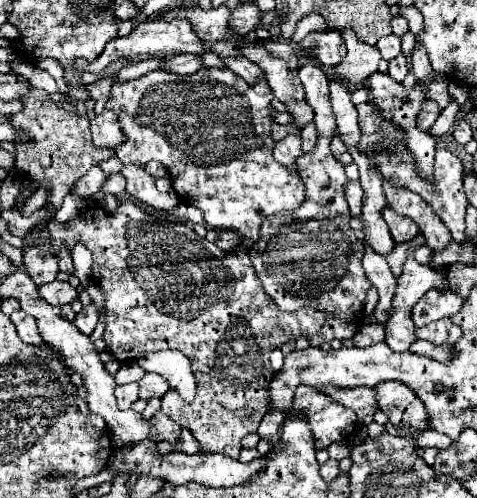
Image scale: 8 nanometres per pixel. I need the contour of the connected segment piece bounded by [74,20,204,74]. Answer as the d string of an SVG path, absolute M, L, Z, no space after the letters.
M150 20L150 22L142 22L138 24L128 36L124 38L114 38L106 44L104 52L94 60L94 62L82 62L82 58L78 62L74 62L76 70L82 72L94 72L94 74L102 74L104 68L118 60L118 58L136 58L136 56L144 56L144 58L164 58L168 54L180 54L180 52L190 52L190 54L202 54L202 46L204 42L196 36L196 32L192 30L188 20L174 20L174 22L164 22L164 20Z

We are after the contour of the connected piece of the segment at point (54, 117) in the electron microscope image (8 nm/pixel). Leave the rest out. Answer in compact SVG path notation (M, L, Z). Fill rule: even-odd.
M30 90L26 98L22 98L24 110L10 116L10 122L16 128L26 128L30 130L32 140L30 142L20 142L16 144L18 156L16 156L16 166L28 174L28 178L42 182L48 180L44 186L48 190L48 208L54 214L60 210L60 204L64 196L70 192L70 186L82 178L94 164L100 164L102 160L110 158L114 150L110 148L98 148L90 142L90 120L86 116L72 116L72 110L60 108L58 102L52 100L52 96L46 90Z

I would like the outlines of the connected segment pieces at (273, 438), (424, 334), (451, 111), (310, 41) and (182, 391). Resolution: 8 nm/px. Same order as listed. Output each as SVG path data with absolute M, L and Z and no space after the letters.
M273 410L264 416L258 427L257 433L260 439L268 438L270 449L274 448L278 440L280 440L279 428L284 419L285 414L283 415L280 411Z
M442 318L438 322L432 322L428 326L422 326L416 330L416 338L420 340L428 340L434 346L442 346L442 344L456 344L456 340L460 338L460 328L456 324L452 324L450 318Z
M450 102L448 104L448 108L438 116L438 120L432 124L432 128L428 130L428 134L432 136L432 138L442 138L444 134L448 134L450 132L450 128L452 128L452 124L454 124L454 120L456 120L456 114L458 114L458 104L456 102Z
M320 30L310 32L300 44L298 50L304 56L318 60L322 66L336 66L346 56L346 46L342 36L336 30Z
M166 350L145 353L137 359L146 372L156 372L176 389L182 400L192 402L196 396L197 384L188 358L181 352Z

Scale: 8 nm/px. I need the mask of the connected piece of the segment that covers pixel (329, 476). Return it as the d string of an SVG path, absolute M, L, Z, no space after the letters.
M328 460L326 464L322 464L322 466L320 466L320 474L322 474L322 478L324 478L326 482L334 480L334 478L340 474L338 462L336 462L336 460Z

